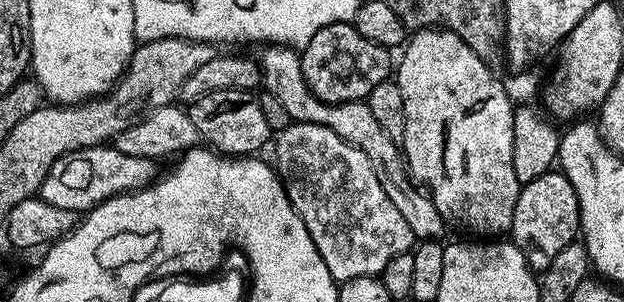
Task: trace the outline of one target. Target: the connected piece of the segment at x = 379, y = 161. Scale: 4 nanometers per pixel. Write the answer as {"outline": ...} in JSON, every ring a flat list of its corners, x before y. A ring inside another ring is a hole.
{"outline":[[268,45,261,49,264,50,261,51,260,57,258,56,258,64,263,88,282,102,282,107,286,107,293,122,321,124,322,127,328,127,330,131,334,131,334,135,346,139,346,143,358,147,358,151,362,151,374,167,386,195,390,195,390,203,394,203,394,207,398,207,398,211,402,214,402,219,406,219,413,238,420,241,443,238,446,224,442,215,438,213,438,209,427,192,419,193,420,189,414,184,406,168,401,146,390,134,382,131,378,119,374,119,374,114,370,112,367,100,347,101,337,105,326,103,310,91,302,75,302,63,297,50,286,45]]}

